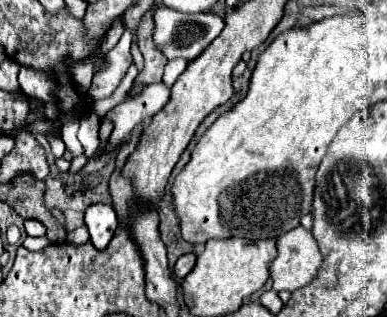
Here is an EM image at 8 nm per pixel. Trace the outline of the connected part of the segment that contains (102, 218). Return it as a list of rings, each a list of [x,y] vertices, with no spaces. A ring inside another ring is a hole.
[[[90,204],[84,212],[84,224],[90,232],[90,242],[96,250],[102,250],[112,240],[118,228],[118,216],[112,206],[106,204]]]

